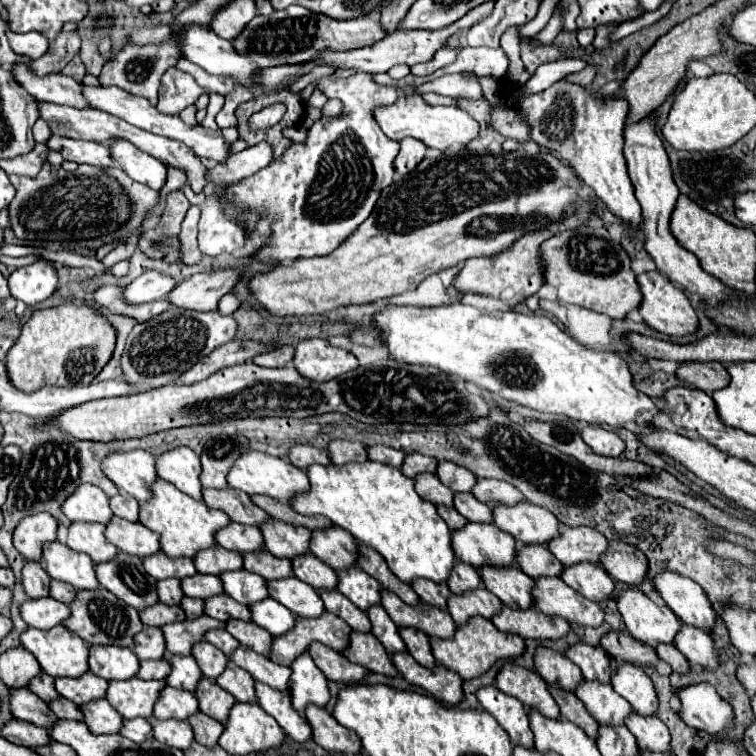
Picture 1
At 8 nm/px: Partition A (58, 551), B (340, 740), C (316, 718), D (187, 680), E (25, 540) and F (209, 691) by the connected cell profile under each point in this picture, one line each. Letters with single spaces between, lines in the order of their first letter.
A
B C
D
E
F

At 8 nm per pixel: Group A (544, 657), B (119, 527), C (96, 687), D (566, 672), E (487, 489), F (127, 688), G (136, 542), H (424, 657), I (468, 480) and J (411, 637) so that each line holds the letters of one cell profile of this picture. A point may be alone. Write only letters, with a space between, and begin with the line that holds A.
A D
B G
C
E
F
H J
I

